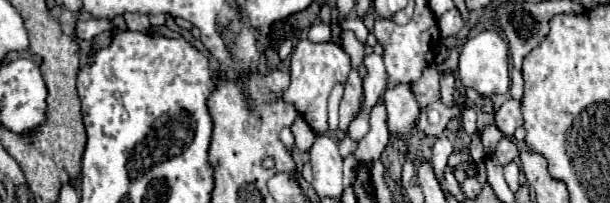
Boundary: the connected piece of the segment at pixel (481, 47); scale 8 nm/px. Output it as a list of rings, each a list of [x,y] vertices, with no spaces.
[[[483,30],[475,38],[469,38],[459,54],[459,80],[465,88],[475,88],[483,96],[509,92],[509,44],[497,30]]]

